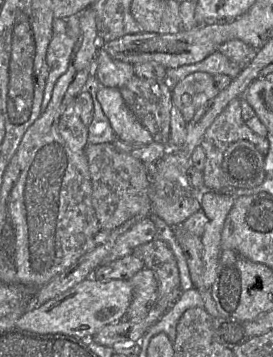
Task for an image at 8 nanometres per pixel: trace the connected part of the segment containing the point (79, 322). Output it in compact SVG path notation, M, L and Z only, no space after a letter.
M92 276L47 302L31 306L16 321L16 328L38 334L62 333L87 339L104 326L123 319L132 300L128 280L97 281Z

